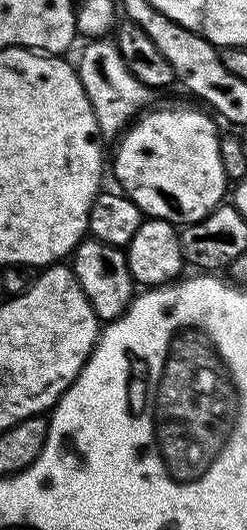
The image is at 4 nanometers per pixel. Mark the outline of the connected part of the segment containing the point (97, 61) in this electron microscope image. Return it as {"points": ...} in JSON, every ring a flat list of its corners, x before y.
{"points":[[111,37,94,38,85,41,83,45,84,51,76,66,76,75,90,100,90,108,94,108,99,133,105,139,115,139,151,103,148,101,154,98,153,91,144,86,142,80,130,72,130,68,126,68,126,60,122,60]]}

